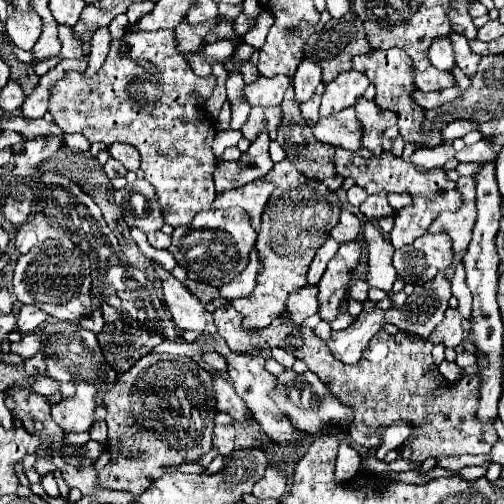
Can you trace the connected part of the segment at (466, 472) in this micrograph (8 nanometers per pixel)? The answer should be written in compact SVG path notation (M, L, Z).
M488 459L484 465L474 465L474 467L464 467L464 469L460 469L458 471L458 475L464 475L464 477L468 477L468 479L480 479L480 477L484 477L486 475L486 471L488 471L488 465L490 465L492 461Z

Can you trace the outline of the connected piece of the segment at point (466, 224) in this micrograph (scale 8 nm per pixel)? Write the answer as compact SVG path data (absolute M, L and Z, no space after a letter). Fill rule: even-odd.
M460 177L458 189L464 191L464 205L456 213L440 213L432 225L428 227L428 233L446 233L452 241L452 251L456 255L464 253L468 249L472 227L476 223L476 181L474 177Z

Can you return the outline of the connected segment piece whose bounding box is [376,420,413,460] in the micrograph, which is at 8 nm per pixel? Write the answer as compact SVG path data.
M398 420L394 422L383 434L383 442L376 451L376 457L384 460L386 454L402 444L411 434L412 424Z

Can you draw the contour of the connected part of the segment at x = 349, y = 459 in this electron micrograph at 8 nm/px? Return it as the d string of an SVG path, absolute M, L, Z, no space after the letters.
M341 443L338 448L336 459L335 477L336 481L349 481L354 474L359 471L361 457L358 452L352 447Z

